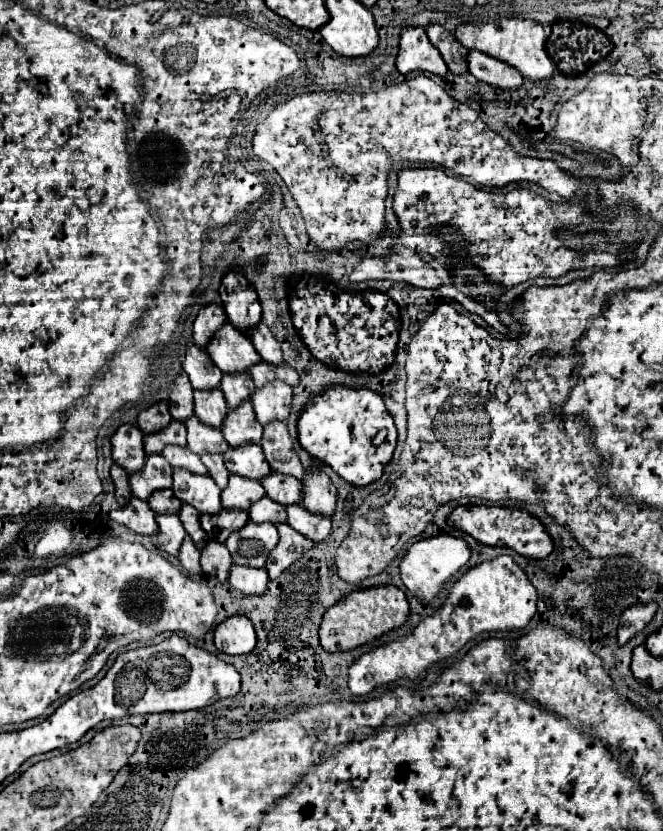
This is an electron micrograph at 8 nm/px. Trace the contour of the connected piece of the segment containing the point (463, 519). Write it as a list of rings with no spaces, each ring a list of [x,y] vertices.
[[[464,505],[456,507],[450,517],[448,525],[452,529],[464,531],[470,537],[474,537],[482,545],[490,547],[510,547],[522,557],[534,557],[534,559],[544,559],[552,553],[552,537],[546,533],[542,523],[518,509],[502,509],[502,507],[482,507],[482,505]]]

